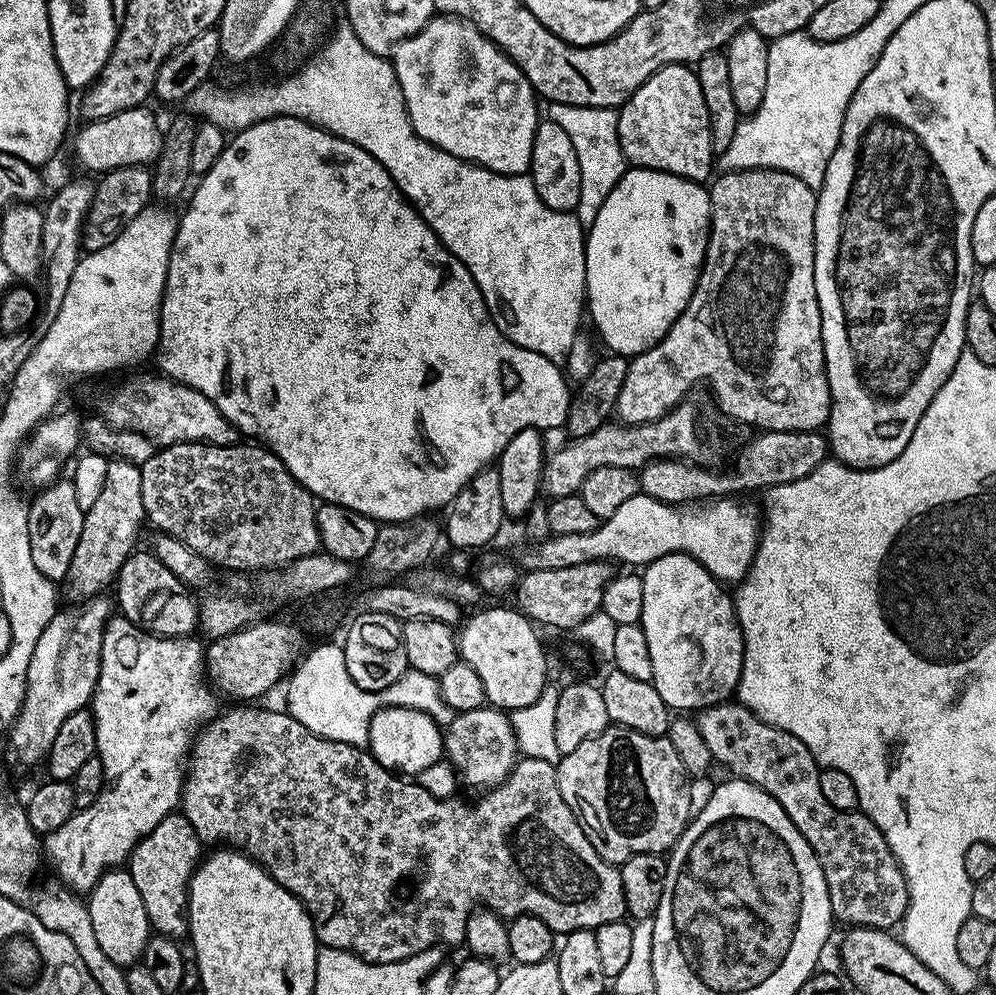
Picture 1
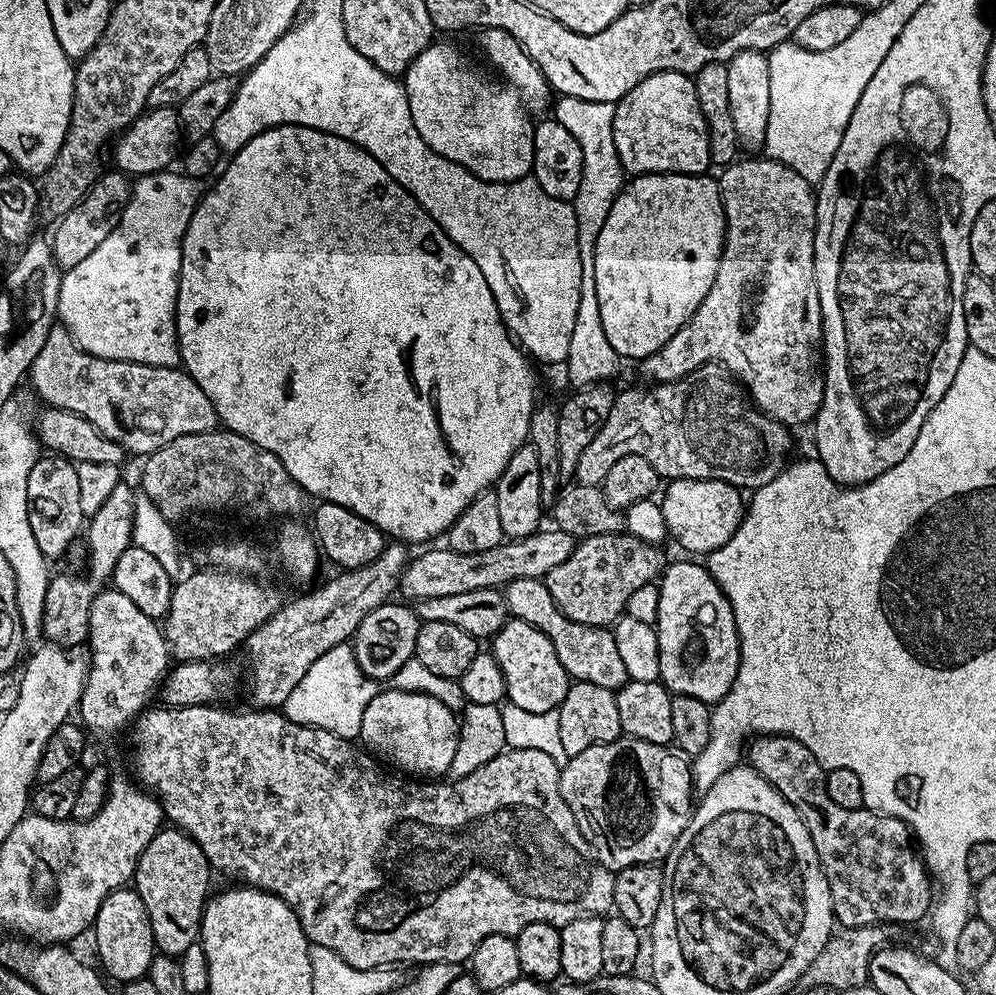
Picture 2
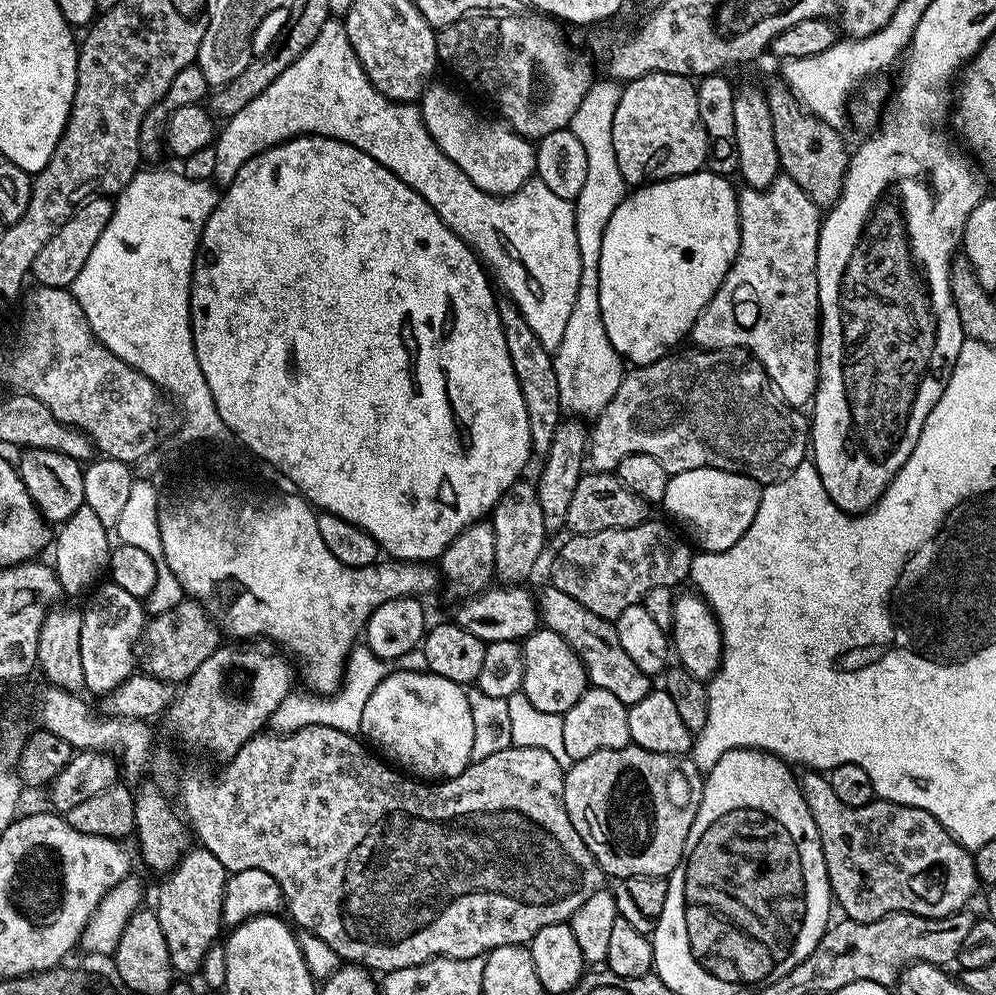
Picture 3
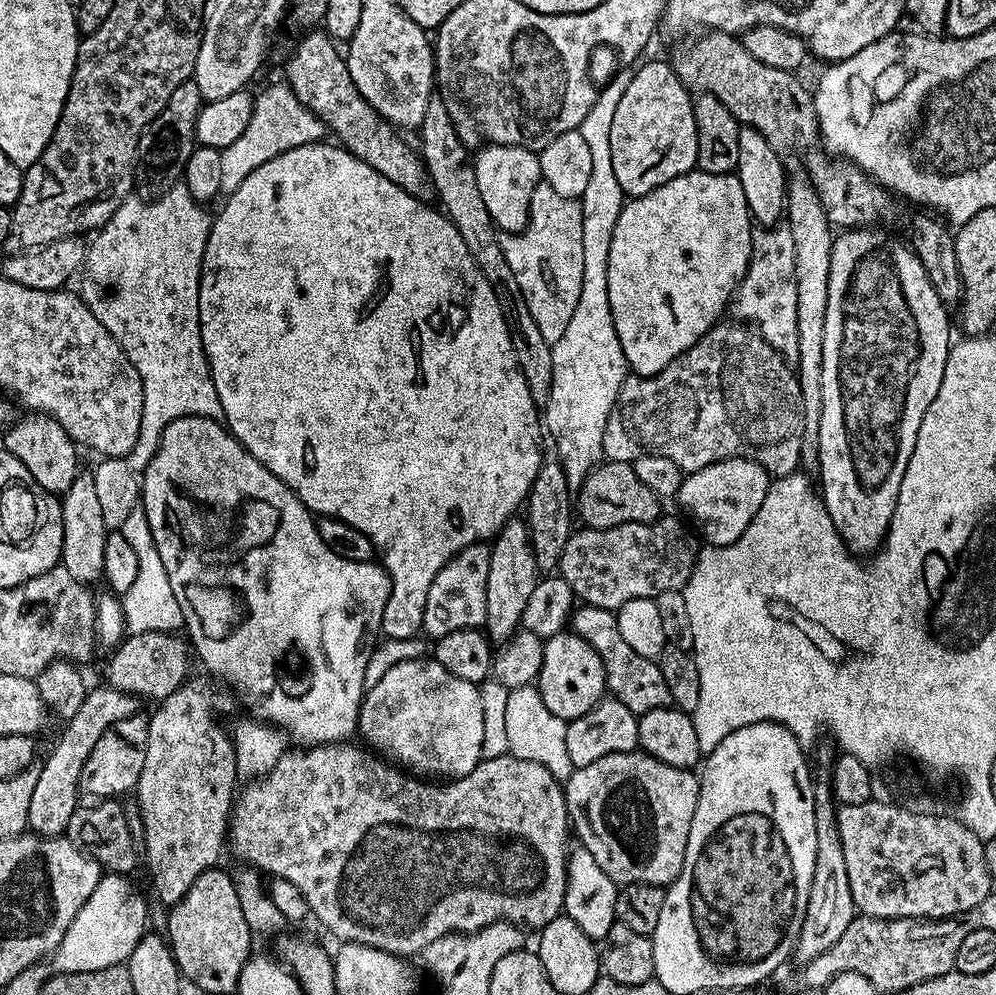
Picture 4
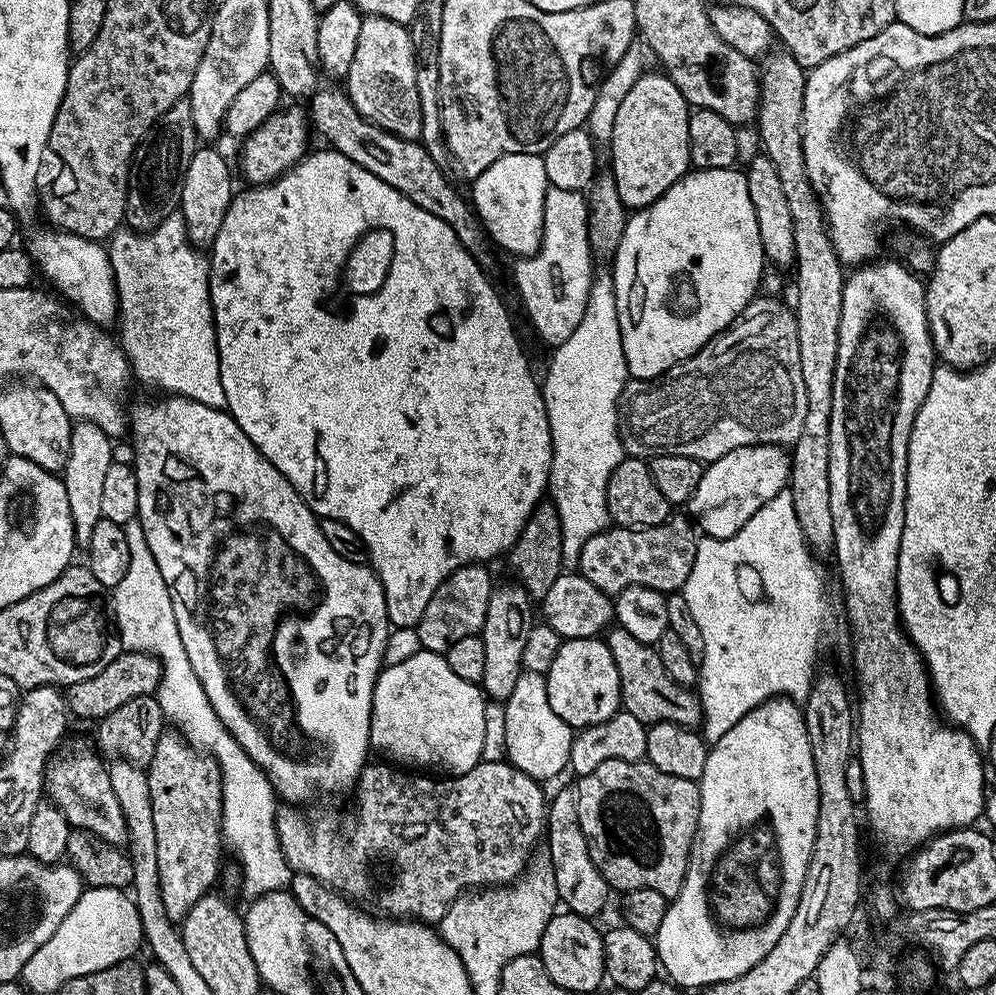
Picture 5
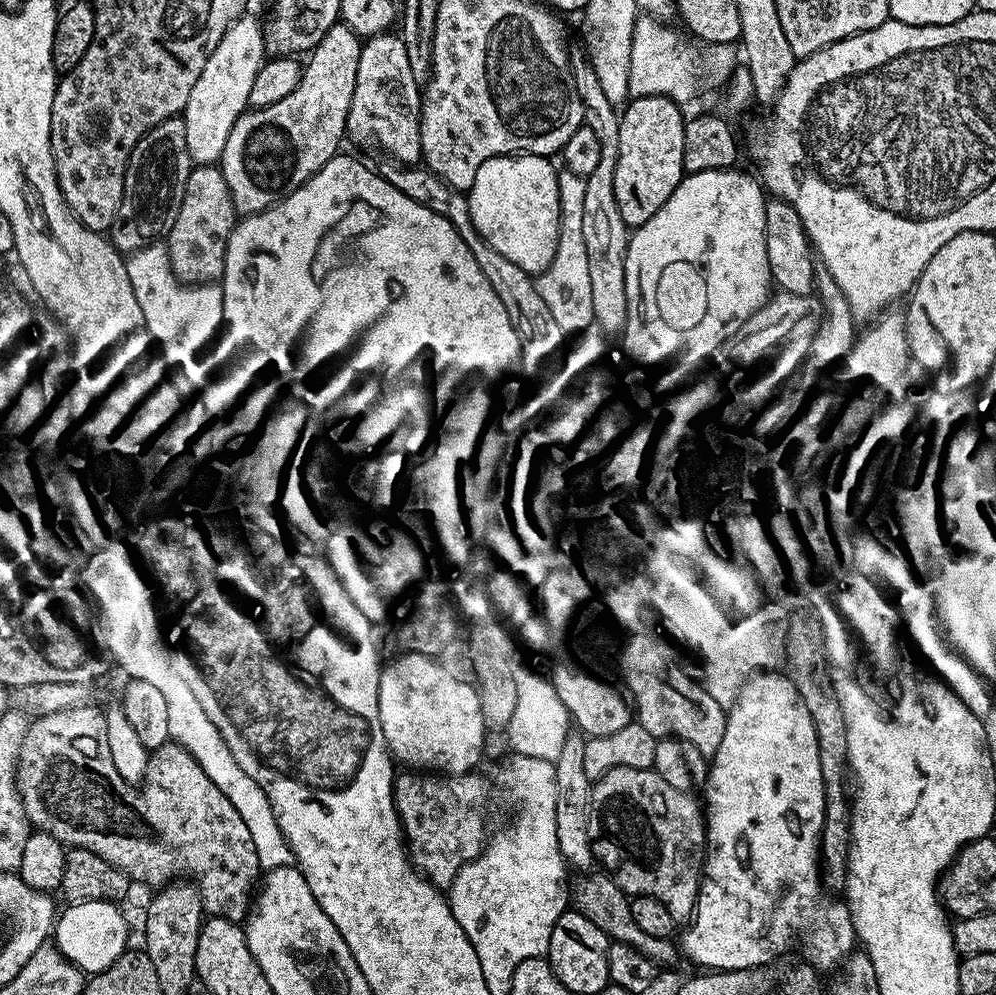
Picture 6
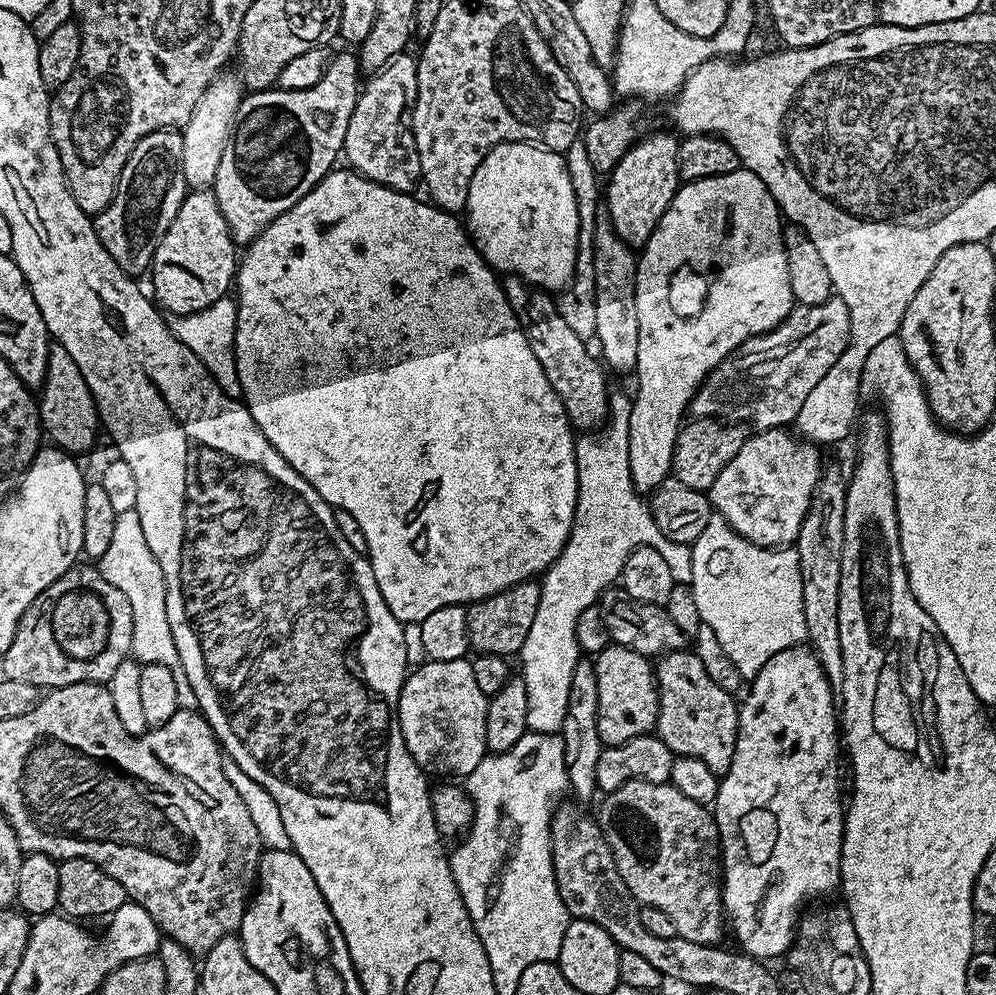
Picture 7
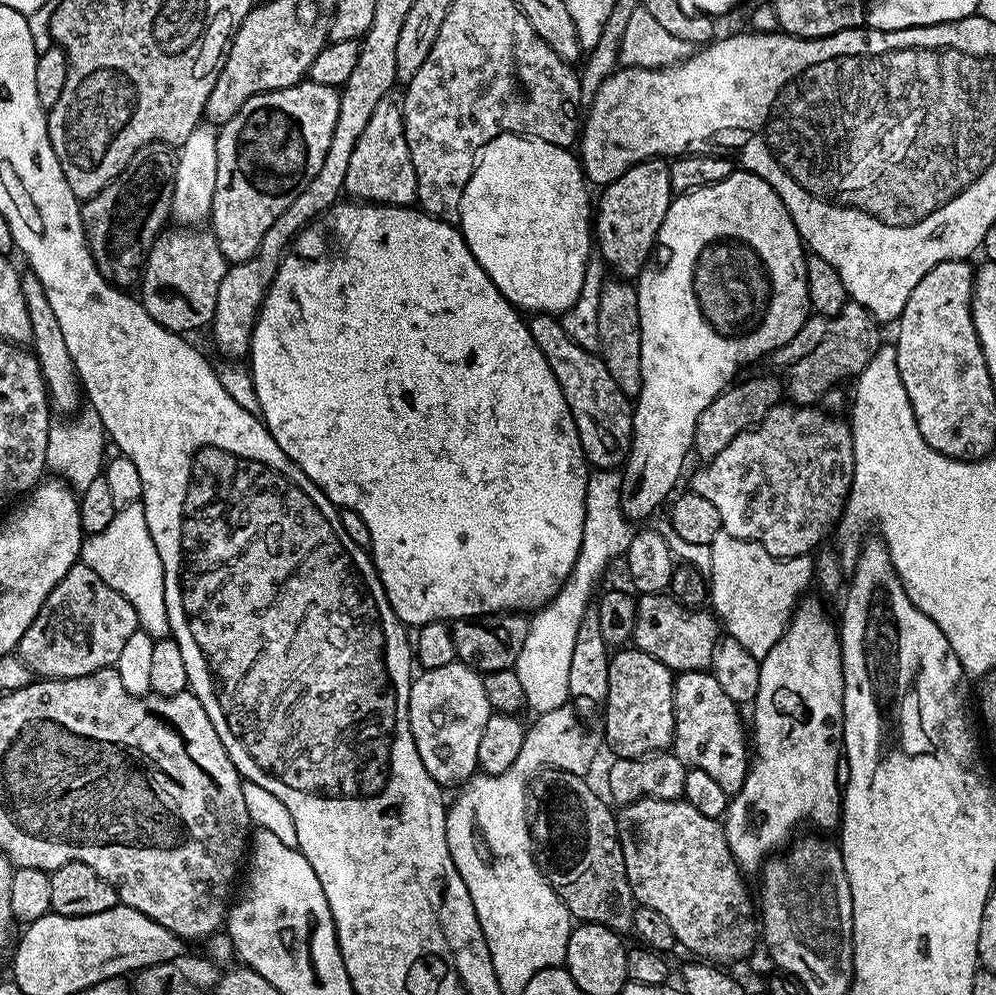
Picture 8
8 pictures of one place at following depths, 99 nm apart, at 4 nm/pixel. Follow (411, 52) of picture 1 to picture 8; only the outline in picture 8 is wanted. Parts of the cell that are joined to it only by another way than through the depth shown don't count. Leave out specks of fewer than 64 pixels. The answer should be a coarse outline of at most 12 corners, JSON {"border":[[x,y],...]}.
{"border":[[503,132],[458,227],[528,314],[578,302],[594,252],[579,159]]}

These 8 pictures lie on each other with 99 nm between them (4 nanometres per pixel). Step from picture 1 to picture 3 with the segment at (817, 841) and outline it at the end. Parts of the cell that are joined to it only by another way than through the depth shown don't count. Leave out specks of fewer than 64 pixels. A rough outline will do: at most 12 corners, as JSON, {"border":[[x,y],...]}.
{"border":[[800,789],[835,903],[874,922],[967,909],[974,855],[930,814]]}

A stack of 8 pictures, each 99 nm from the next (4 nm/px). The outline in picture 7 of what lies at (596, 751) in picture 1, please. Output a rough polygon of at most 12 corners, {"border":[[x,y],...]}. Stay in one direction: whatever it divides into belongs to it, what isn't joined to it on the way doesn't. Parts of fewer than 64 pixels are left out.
{"border":[[631,780],[598,823],[637,904],[726,936],[720,831],[672,783]]}

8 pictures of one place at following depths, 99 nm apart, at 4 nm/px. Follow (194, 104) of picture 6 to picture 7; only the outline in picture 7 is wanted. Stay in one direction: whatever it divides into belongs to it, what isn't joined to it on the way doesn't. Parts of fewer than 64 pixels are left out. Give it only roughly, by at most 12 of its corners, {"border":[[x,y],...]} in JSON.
{"border":[[220,74],[182,129],[182,174],[208,188],[236,123],[242,85]]}

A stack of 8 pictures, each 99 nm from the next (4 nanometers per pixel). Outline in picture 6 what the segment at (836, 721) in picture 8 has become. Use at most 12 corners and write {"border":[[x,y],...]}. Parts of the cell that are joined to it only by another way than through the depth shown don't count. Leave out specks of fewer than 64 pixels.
{"border":[[776,670],[728,712],[682,952],[771,965],[804,927],[828,974],[858,941],[823,900],[824,779]]}

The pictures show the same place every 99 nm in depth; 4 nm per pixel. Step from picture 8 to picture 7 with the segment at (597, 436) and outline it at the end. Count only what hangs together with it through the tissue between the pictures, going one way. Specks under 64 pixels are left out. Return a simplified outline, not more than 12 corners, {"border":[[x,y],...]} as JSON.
{"border":[[502,283],[573,429],[610,416],[609,373],[547,291]]}

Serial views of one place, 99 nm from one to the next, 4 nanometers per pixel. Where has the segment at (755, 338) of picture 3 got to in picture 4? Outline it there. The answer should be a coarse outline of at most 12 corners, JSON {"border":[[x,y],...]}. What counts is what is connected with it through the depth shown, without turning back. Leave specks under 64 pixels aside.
{"border":[[752,233],[730,301],[784,359],[798,354],[794,238]]}

